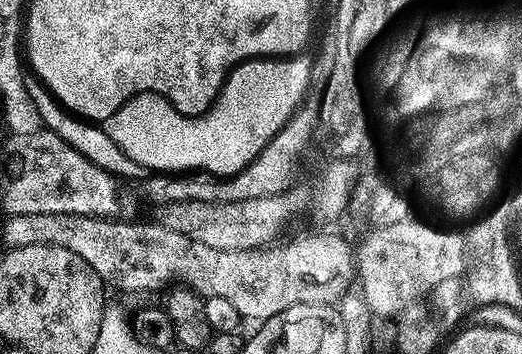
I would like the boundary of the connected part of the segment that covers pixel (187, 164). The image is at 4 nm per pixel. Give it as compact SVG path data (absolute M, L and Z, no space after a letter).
M301 53L291 57L261 57L233 67L215 103L203 115L183 115L162 95L136 95L127 99L102 128L127 157L149 172L200 172L212 177L237 175L258 157L261 149L305 102L308 78L312 75L306 56Z

